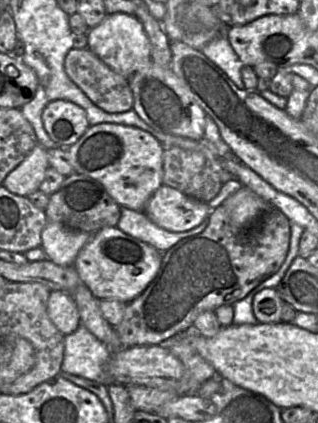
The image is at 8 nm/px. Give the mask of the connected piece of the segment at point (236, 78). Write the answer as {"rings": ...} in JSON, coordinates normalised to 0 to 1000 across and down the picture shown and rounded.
{"rings":[[[711,71],[651,102],[632,123],[682,154],[717,184],[755,210],[770,203],[758,184],[764,149],[730,116],[714,87]]]}

